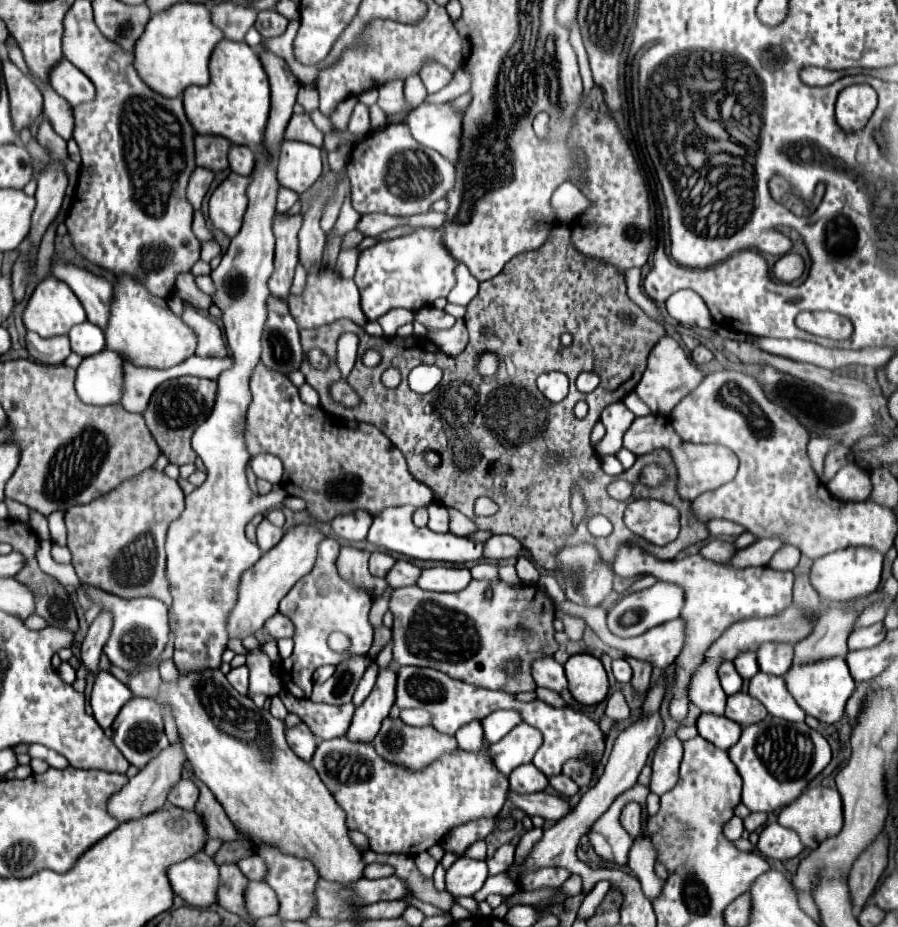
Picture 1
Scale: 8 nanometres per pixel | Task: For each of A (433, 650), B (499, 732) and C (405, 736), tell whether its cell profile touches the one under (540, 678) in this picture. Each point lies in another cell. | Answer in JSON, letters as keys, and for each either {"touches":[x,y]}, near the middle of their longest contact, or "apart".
{"A":{"touches":[530,668]},"B":"apart","C":"apart"}

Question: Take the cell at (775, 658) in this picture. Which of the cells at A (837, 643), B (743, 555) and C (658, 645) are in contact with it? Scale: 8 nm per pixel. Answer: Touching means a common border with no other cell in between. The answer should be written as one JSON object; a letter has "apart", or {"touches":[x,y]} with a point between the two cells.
{"A":{"touches":[792,655]},"B":"apart","C":"apart"}

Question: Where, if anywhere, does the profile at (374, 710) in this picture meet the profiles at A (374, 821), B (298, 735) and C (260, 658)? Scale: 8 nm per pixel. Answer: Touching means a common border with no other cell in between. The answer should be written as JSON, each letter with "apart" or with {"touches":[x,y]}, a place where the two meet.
{"A":{"touches":[357,741]},"B":"apart","C":"apart"}

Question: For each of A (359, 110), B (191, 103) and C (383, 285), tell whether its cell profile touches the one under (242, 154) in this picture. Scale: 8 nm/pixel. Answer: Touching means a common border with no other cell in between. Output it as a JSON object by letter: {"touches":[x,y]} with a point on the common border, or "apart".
{"A":"apart","B":{"touches":[247,147]},"C":"apart"}

